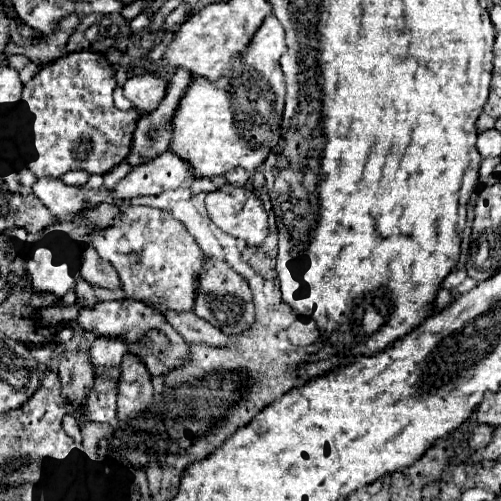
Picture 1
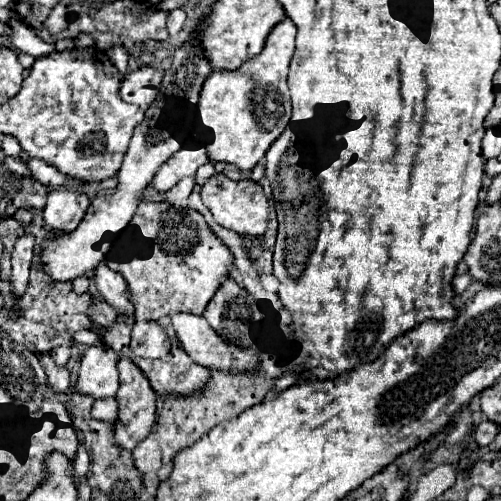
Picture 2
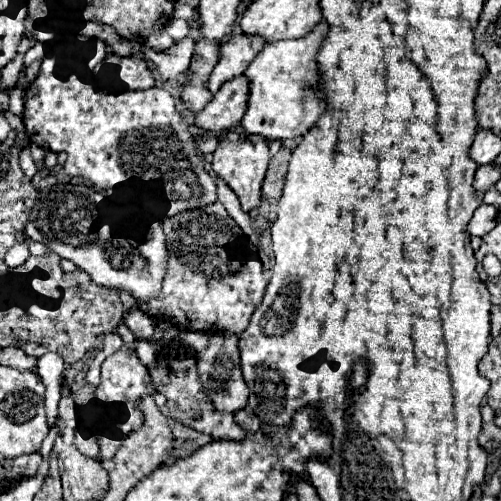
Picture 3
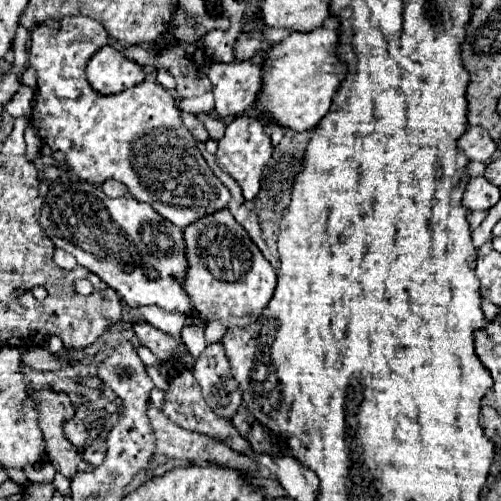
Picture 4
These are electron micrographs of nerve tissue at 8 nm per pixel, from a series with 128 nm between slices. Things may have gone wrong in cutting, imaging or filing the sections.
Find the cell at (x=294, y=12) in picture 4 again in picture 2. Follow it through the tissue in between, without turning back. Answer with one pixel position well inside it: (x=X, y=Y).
(x=239, y=22)

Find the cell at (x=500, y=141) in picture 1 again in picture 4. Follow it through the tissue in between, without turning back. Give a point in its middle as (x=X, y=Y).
(x=477, y=145)

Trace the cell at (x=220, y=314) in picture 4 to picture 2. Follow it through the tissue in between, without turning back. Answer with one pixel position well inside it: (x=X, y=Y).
(x=172, y=261)

